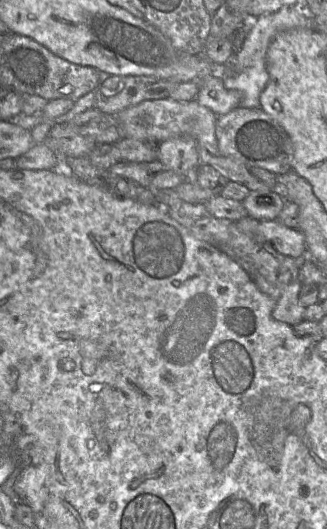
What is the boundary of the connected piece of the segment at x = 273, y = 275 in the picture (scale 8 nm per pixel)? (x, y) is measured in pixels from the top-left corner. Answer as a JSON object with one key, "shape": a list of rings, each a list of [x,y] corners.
{"shape":[[[147,187],[165,207],[168,214],[184,226],[196,239],[206,242],[235,261],[257,288],[275,301],[272,316],[275,320],[295,326],[305,320],[306,308],[299,303],[300,260],[278,253],[270,243],[258,243],[239,231],[236,222],[211,215],[203,204],[191,204],[179,198],[174,189]]]}

